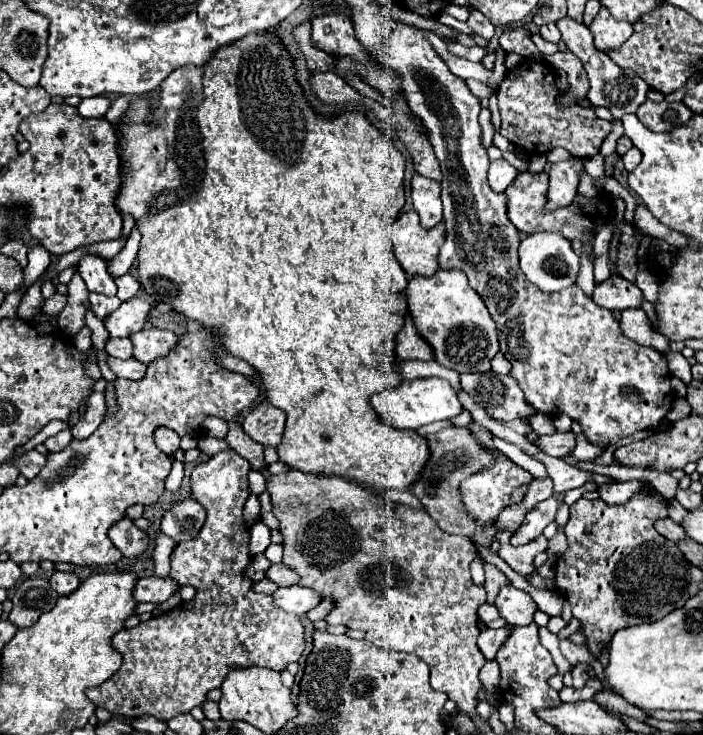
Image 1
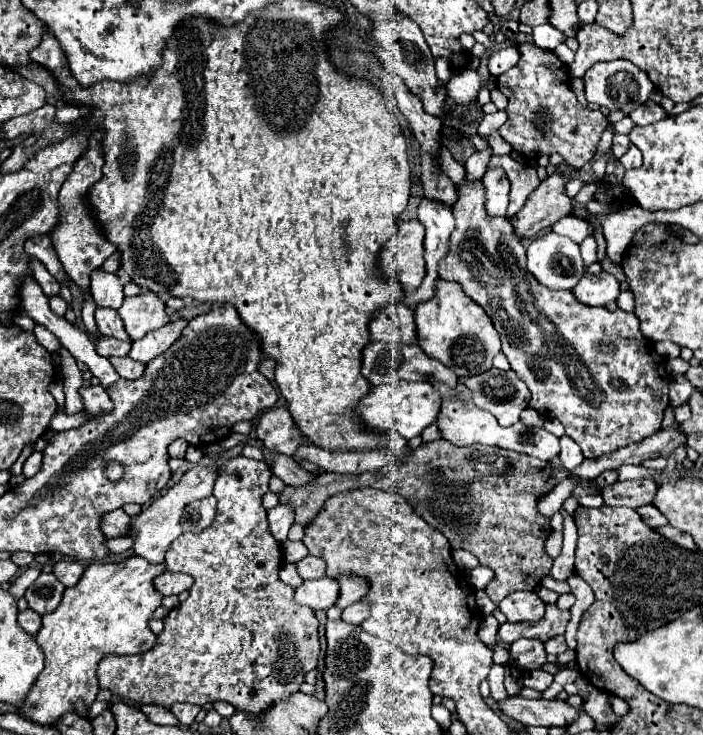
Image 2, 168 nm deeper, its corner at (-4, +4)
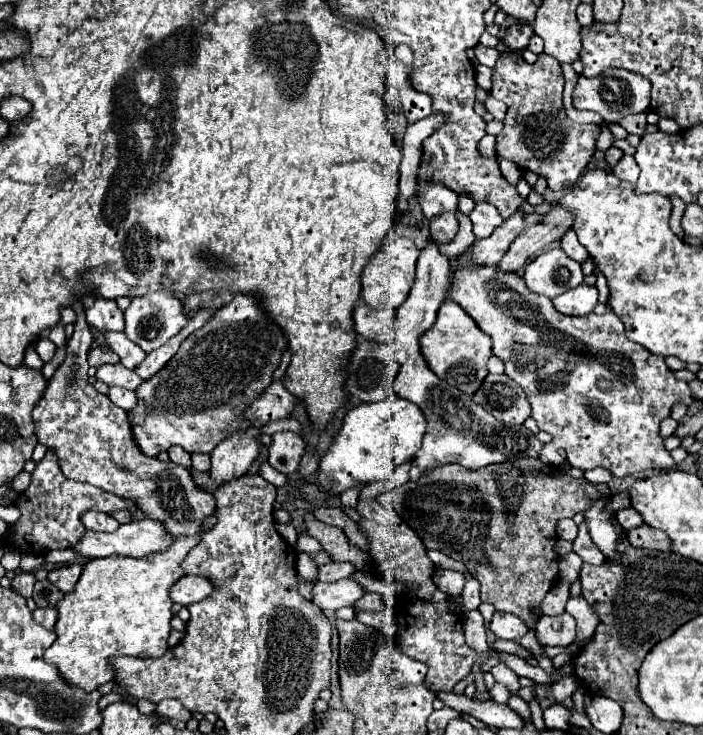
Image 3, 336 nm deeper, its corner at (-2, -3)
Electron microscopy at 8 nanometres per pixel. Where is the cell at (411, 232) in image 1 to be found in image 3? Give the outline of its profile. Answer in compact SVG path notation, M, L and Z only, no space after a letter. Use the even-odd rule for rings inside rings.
M391 236L387 246L373 254L373 258L367 262L367 266L361 272L361 296L363 302L369 308L389 308L395 310L405 302L409 294L409 286L413 286L413 276L415 276L415 262L419 256L419 248L415 246L413 240L409 238L397 238Z

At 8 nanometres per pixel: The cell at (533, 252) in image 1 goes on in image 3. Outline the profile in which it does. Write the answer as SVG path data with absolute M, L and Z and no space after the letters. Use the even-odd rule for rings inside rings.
M553 246L527 264L525 282L531 292L557 298L559 294L579 286L583 282L583 272L581 264L571 260L561 246Z

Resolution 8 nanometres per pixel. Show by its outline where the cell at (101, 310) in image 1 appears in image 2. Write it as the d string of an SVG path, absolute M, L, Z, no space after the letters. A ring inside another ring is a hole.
M99 307L95 311L95 319L97 319L97 329L101 335L107 335L107 337L113 337L119 341L131 341L131 337L125 333L123 321L117 311L111 311L107 307Z

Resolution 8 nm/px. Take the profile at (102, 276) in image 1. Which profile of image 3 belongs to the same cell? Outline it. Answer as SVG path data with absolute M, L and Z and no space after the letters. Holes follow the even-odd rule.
M95 296L95 302L91 308L87 308L87 322L95 326L99 332L109 330L123 330L123 312L119 310L115 300L105 300L101 296Z

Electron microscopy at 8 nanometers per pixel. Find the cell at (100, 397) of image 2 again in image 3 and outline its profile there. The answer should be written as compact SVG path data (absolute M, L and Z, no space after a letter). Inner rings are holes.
M75 298L71 308L75 310L77 320L75 332L67 340L67 356L55 370L43 398L33 410L35 434L39 442L57 452L61 470L67 478L93 484L123 498L133 498L137 508L141 508L149 518L155 516L163 520L173 536L201 534L205 518L215 512L213 494L199 490L193 484L187 468L173 462L161 462L139 452L133 442L125 410L113 406L105 394L95 392L87 382L87 352L93 334L85 320L85 308L79 298Z

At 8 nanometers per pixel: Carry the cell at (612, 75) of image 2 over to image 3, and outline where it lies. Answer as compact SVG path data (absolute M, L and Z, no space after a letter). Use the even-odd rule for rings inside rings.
M611 68L607 70L607 76L601 74L595 78L579 76L579 82L573 90L573 106L577 110L593 110L601 114L605 122L619 122L619 118L625 118L627 114L649 110L649 100L651 100L649 90L651 90L651 82L647 78L621 68Z

